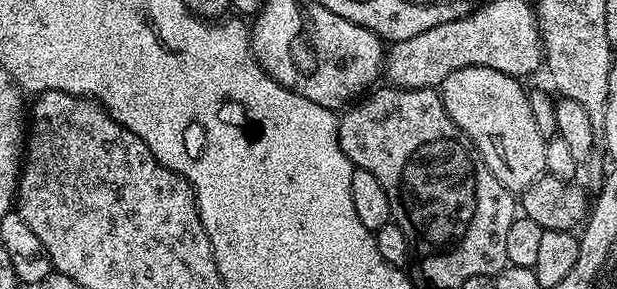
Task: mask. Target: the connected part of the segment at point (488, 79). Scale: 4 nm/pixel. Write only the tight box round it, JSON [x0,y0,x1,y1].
[440,66,548,192]

